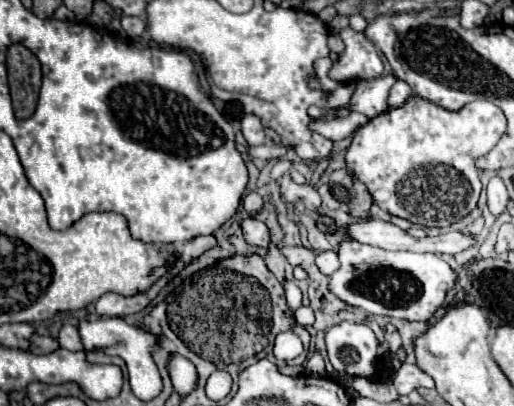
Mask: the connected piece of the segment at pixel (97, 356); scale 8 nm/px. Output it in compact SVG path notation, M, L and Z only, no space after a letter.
M90 351L90 353L88 353L88 361L90 361L90 363L114 363L114 365L122 367L122 371L126 373L126 365L124 365L124 361L122 361L120 357L106 355L104 351Z

